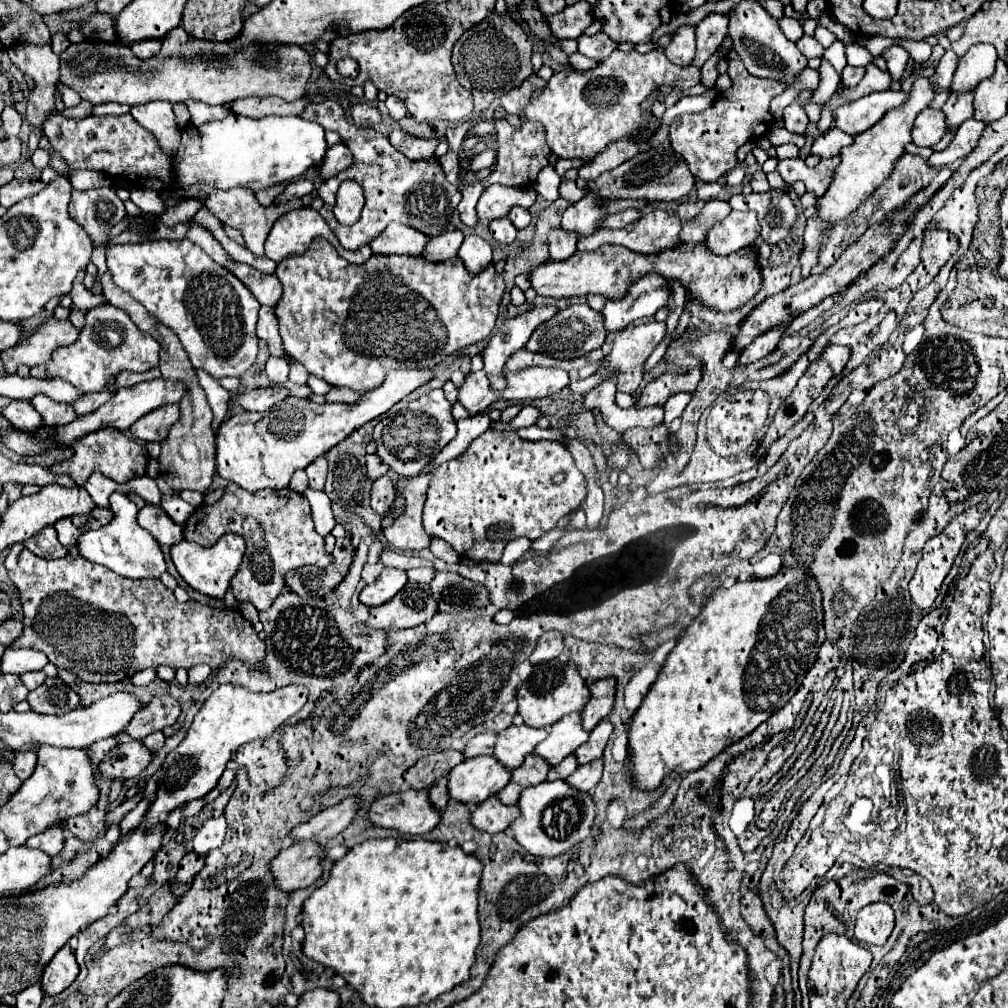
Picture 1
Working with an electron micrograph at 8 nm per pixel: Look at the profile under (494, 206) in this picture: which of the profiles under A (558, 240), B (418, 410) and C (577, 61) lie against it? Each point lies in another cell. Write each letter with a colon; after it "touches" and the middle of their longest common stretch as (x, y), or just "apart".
A: apart
B: apart
C: apart

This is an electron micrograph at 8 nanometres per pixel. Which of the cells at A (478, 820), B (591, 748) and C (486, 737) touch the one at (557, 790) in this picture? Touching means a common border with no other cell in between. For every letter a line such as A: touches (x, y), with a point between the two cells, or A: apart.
A: touches (516, 818)
B: apart
C: apart

